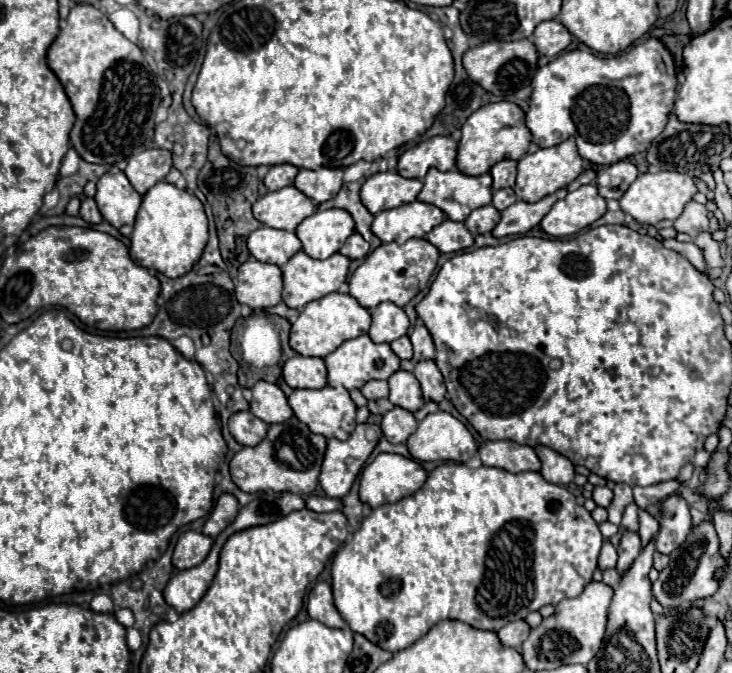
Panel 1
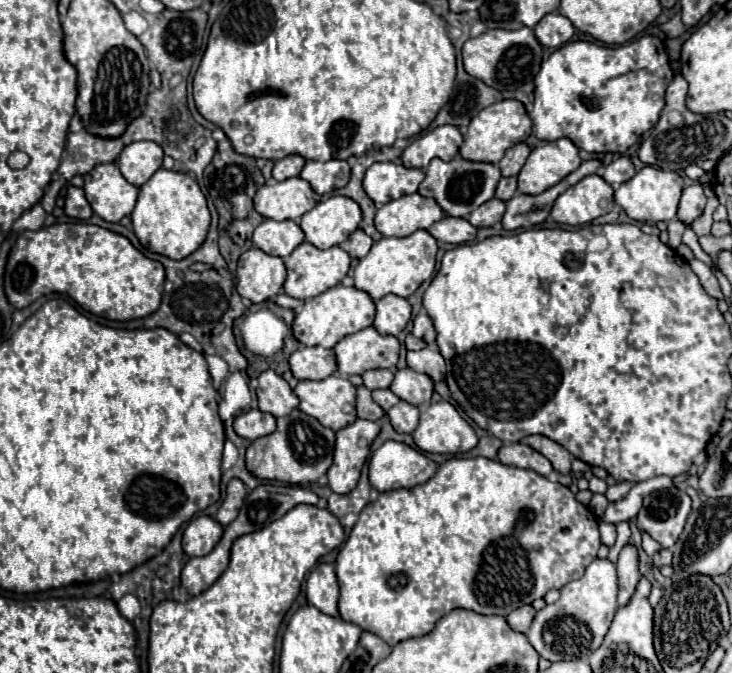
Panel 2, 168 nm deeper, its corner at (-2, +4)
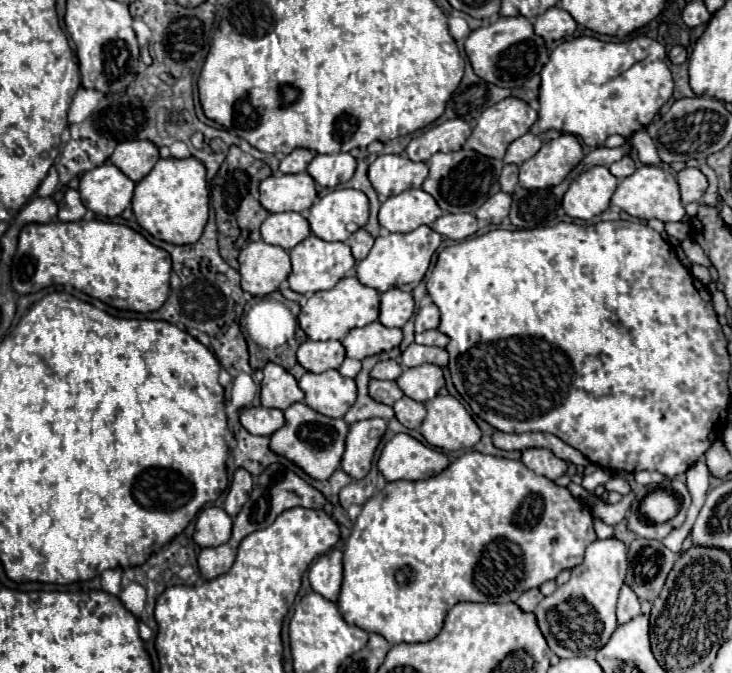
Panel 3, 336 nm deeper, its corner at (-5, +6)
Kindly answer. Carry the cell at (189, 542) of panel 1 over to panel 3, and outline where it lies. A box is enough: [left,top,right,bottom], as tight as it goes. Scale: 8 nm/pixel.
[193,507,231,547]

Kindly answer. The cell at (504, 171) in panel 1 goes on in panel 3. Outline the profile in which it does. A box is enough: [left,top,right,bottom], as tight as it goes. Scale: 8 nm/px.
[503,133,541,165]

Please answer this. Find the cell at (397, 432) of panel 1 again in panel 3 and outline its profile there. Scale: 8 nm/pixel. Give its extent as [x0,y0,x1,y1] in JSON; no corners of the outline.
[395,397,425,429]

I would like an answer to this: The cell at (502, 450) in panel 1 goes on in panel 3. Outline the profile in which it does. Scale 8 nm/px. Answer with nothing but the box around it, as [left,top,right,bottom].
[521,449,567,481]

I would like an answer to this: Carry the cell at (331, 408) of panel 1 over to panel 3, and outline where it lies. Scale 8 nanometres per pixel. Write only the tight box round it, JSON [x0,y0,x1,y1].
[299,369,357,419]

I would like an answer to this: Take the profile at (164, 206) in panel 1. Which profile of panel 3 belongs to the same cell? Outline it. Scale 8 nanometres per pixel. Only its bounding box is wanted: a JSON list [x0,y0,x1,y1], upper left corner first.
[131,157,209,245]

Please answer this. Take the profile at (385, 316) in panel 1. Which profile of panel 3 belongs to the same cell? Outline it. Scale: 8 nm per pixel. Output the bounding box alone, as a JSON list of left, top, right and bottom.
[379,289,413,327]

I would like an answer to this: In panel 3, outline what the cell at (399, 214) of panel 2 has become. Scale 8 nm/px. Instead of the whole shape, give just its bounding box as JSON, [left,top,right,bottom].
[379,189,443,233]

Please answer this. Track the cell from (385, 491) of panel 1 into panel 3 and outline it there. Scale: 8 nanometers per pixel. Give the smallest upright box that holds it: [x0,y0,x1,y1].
[377,433,449,481]

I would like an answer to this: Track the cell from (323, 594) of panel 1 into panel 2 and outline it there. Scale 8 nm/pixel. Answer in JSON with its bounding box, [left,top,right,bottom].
[306,563,338,617]

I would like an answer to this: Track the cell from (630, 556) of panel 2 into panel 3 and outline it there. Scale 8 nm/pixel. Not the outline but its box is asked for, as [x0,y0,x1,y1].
[617,585,641,625]

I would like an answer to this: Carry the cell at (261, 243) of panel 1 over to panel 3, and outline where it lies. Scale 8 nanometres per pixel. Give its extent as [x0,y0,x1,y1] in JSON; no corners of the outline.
[261,213,311,249]

